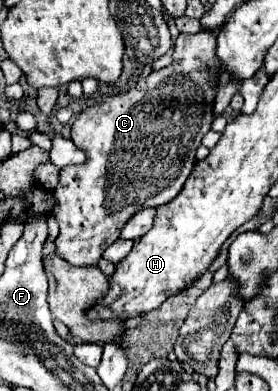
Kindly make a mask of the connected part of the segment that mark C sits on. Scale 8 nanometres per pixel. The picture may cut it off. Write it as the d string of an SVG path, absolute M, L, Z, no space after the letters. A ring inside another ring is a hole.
M207 31L195 35L181 33L169 67L151 71L151 75L139 79L127 93L101 97L77 117L71 129L71 139L83 153L87 153L87 161L77 167L63 167L59 173L59 185L55 187L57 205L53 209L53 217L61 229L55 239L55 253L59 257L77 267L97 265L103 251L119 237L123 225L139 209L159 207L177 197L193 171L195 151L201 145L203 135L211 129L215 89L207 81L217 69L219 59L215 55L215 37Z

